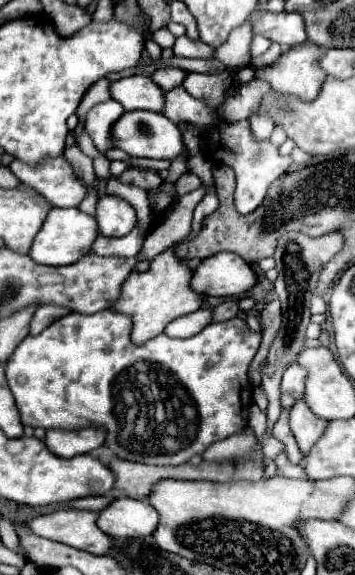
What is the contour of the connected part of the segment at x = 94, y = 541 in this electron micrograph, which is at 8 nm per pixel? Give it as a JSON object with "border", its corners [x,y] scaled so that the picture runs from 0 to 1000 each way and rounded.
{"border":[[[180,883],[135,897],[107,897],[79,908],[79,915],[118,936],[197,946],[203,953],[242,957],[270,967],[293,967],[315,950],[315,936],[276,918],[270,904],[276,890]]]}

